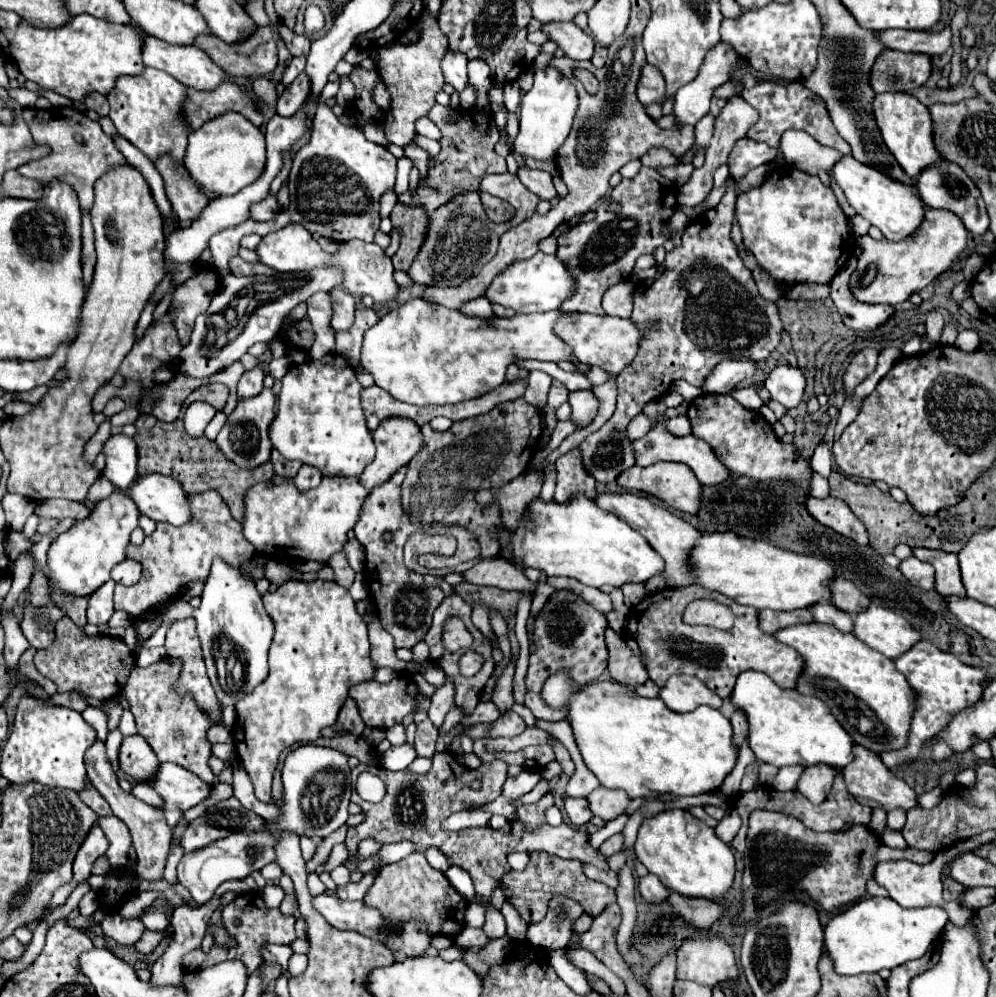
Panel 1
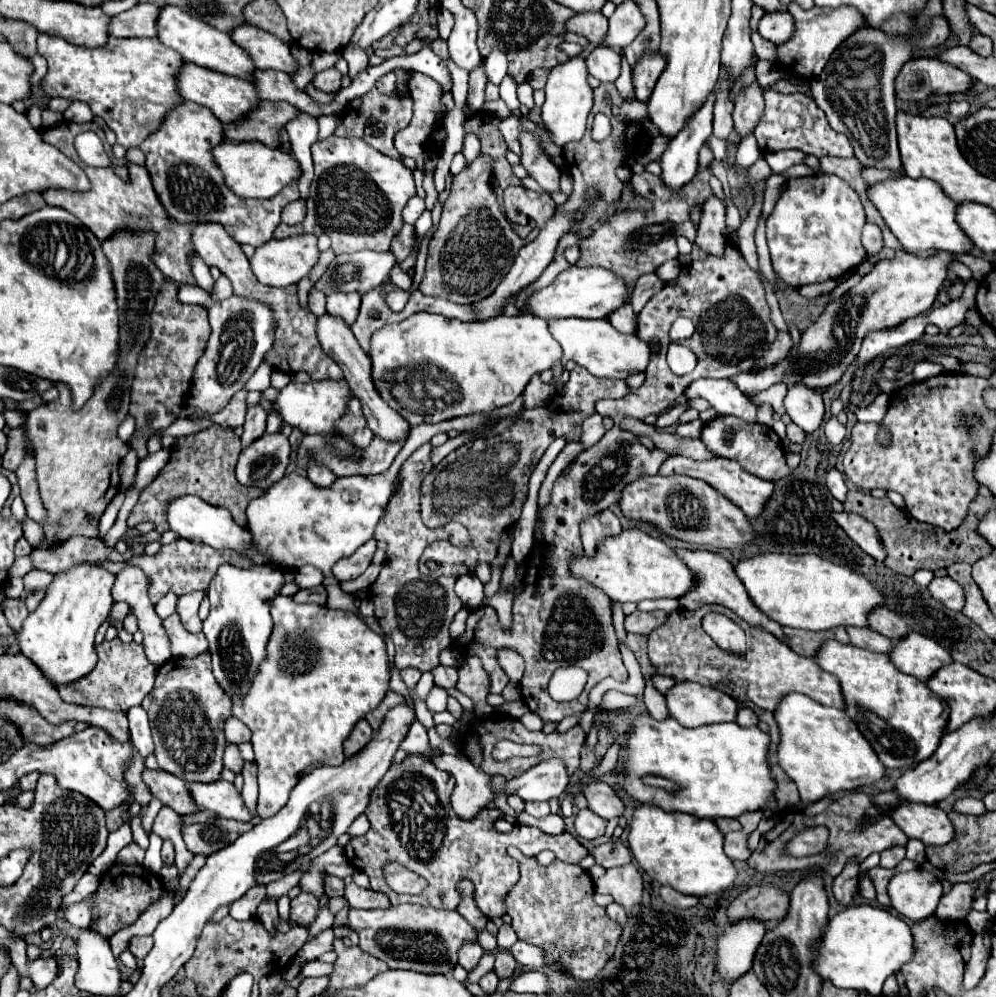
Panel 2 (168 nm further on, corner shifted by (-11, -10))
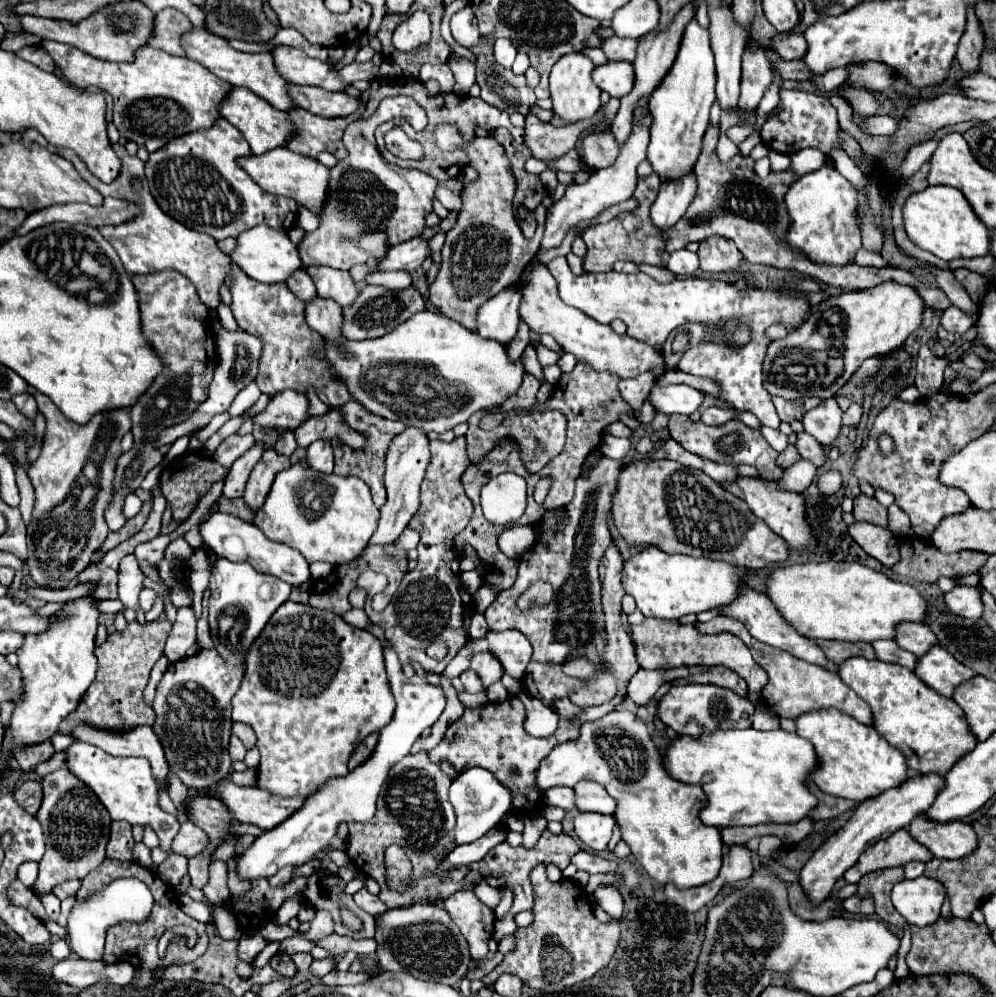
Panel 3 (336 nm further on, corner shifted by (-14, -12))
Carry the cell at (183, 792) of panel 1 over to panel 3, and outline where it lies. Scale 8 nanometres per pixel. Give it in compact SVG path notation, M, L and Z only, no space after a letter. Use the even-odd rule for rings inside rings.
M228 779L218 783L216 795L240 823L252 823L262 829L280 825L306 801L304 797L272 797L272 793L266 793L264 789L238 787Z

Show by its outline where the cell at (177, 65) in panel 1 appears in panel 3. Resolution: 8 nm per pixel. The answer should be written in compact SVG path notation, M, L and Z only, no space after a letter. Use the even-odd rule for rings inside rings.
M234 87L234 91L230 91L226 101L220 105L220 113L228 123L232 123L244 135L244 139L250 143L250 147L256 155L268 153L276 147L284 147L296 131L294 123L290 121L290 117L286 113L274 109L268 101L254 95L250 89Z

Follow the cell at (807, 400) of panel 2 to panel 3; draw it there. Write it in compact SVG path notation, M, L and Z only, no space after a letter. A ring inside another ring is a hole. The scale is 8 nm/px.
M826 399L818 407L808 411L802 423L804 423L806 433L810 433L820 445L832 447L836 437L840 435L840 427L842 427L840 417L842 417L842 411L838 409L836 401Z

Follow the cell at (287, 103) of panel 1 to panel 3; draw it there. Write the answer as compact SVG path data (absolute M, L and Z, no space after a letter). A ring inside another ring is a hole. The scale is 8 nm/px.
M352 61L350 65L346 65L346 67L342 67L340 69L340 75L342 75L342 79L348 83L348 85L352 85L354 81L358 81L358 79L376 79L378 77L378 65L374 65L372 61L366 61L366 63L358 63L358 61Z

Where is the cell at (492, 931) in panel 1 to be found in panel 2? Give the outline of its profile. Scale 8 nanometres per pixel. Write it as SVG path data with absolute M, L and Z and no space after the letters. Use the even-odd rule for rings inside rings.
M497 949L495 951L495 973L499 975L499 979L513 975L515 965L517 965L517 961L515 961L511 949Z

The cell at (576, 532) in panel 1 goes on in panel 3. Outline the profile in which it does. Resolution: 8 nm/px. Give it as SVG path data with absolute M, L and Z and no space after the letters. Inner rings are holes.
M644 547L624 565L622 587L636 599L636 607L646 617L674 619L684 615L698 615L702 611L730 605L738 597L738 589L746 585L746 567L730 565L726 561L696 559L690 555L668 555L656 547Z

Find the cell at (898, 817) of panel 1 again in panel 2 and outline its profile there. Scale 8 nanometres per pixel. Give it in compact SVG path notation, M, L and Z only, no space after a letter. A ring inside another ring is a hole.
M909 839L907 841L907 859L913 859L917 863L925 861L925 853L923 853L923 843L919 843L917 839Z

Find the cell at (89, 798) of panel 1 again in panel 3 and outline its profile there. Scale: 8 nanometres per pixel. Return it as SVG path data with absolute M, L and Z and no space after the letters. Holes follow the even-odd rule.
M114 821L110 827L110 841L108 841L108 857L118 861L132 861L132 825L126 821Z

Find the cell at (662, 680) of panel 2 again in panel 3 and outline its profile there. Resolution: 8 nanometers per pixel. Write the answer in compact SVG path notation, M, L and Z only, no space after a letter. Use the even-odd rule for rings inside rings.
M722 665L710 667L708 671L698 673L698 675L690 675L690 677L686 677L686 679L676 679L674 685L678 685L678 683L716 683L716 685L720 685L720 687L732 689L732 691L738 693L740 697L746 697L746 695L748 695L748 685L746 685L746 681L744 681L738 673L734 673L734 671L730 671L728 667L722 667Z

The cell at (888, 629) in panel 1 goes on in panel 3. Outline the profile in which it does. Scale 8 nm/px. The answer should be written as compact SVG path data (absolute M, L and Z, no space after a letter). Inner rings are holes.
M940 645L932 647L930 653L926 653L924 657L918 659L918 667L914 673L918 673L918 677L928 687L932 687L934 691L938 691L944 697L952 697L954 689L958 689L958 685L976 677L976 673L972 669L968 669L966 665L956 661Z

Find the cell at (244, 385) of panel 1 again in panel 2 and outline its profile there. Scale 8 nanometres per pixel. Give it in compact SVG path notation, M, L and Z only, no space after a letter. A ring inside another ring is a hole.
M257 403L257 405L253 405L253 407L247 409L245 423L243 423L245 431L241 435L243 447L247 447L251 441L255 441L259 435L263 435L265 423L267 423L267 409L261 403Z

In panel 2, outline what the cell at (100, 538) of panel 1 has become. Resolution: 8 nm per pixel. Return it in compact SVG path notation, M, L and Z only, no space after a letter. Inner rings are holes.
M79 563L71 569L55 575L41 605L33 613L29 613L29 617L23 621L23 629L17 635L19 649L49 677L49 681L53 685L65 685L65 683L71 683L75 679L81 679L95 667L97 655L93 649L93 645L95 645L93 639L95 639L99 625L109 617L109 611L113 607L113 597L111 597L113 583L115 583L115 573L107 571L103 565Z

